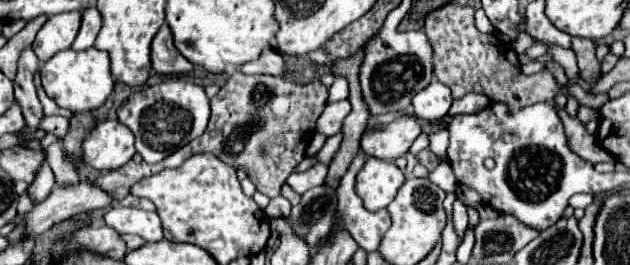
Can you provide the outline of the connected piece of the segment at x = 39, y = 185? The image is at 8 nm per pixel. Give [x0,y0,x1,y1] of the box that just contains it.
[27,158,55,206]

